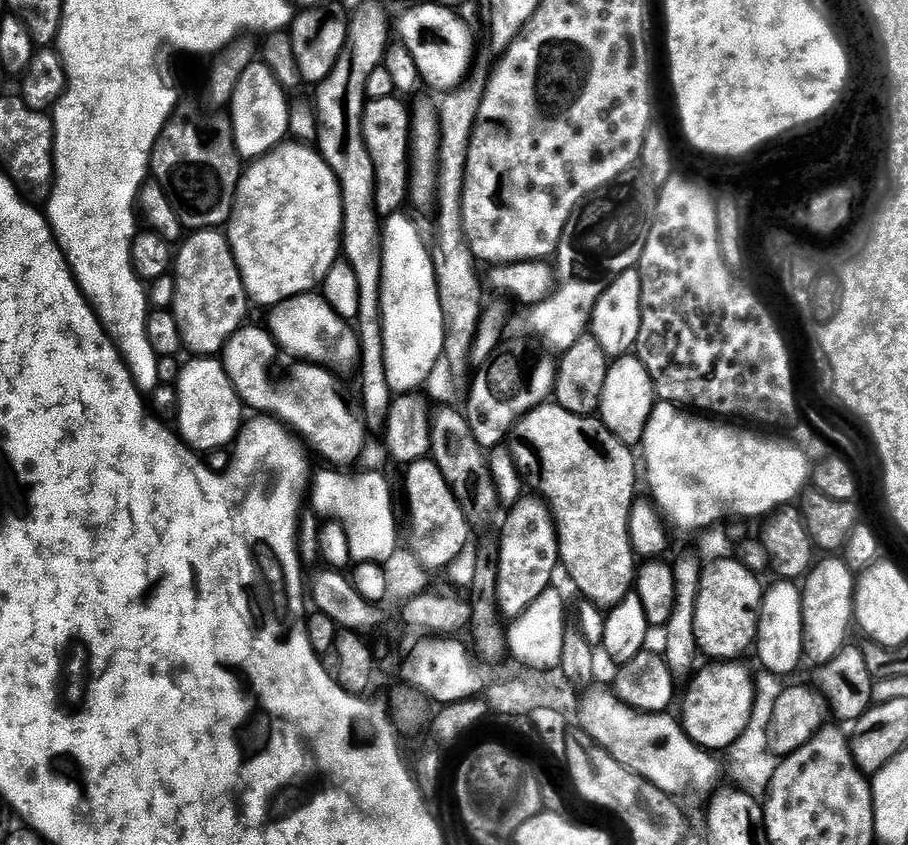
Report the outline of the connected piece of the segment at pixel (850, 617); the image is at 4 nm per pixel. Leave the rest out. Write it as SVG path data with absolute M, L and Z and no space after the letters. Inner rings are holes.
M824 558L824 561L813 563L807 576L802 580L802 595L804 597L804 655L807 663L819 666L834 659L845 647L848 627L854 624L854 601L858 596L858 580L852 577L853 569L849 561L836 560L840 558Z

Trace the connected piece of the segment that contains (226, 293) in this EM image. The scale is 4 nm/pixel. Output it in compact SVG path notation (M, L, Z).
M207 228L191 233L187 238L189 240L185 239L179 245L181 248L174 256L176 289L172 292L170 311L176 315L184 348L197 357L212 358L223 353L224 343L235 329L245 327L250 297L223 231Z

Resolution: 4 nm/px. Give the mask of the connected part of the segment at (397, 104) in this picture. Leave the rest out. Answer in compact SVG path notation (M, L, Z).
M399 95L369 99L364 106L362 134L376 175L374 202L377 213L387 218L406 204L410 179L410 108Z

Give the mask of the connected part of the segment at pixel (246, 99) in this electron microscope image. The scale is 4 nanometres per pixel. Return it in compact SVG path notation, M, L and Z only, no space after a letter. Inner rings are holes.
M257 62L238 78L238 86L232 95L230 119L232 121L232 137L236 140L236 149L245 161L251 162L257 156L264 156L273 148L285 143L289 135L288 109L289 93L280 85L278 78L263 62Z

